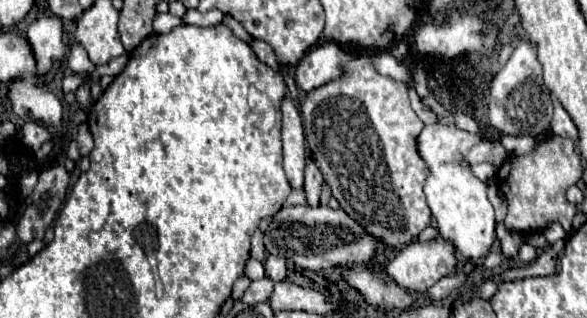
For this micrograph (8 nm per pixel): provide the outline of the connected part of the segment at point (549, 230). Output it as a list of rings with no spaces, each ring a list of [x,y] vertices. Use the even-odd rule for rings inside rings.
[[[557,222],[552,223],[548,226],[544,231],[543,234],[549,244],[553,244],[559,239],[564,239],[567,236],[567,233],[561,227],[561,225]]]

